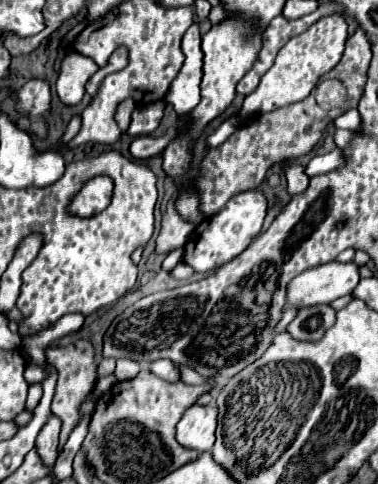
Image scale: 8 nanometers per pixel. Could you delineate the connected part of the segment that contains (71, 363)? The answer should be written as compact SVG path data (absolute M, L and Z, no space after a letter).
M77 341L77 343L71 343L67 347L49 347L47 357L49 357L49 361L53 361L53 365L59 371L59 381L57 381L57 387L55 387L51 411L63 421L61 441L59 441L59 445L63 447L63 443L67 441L71 429L75 427L75 423L79 419L79 403L95 387L95 369L97 369L97 365L93 361L93 347L91 347L89 341Z

